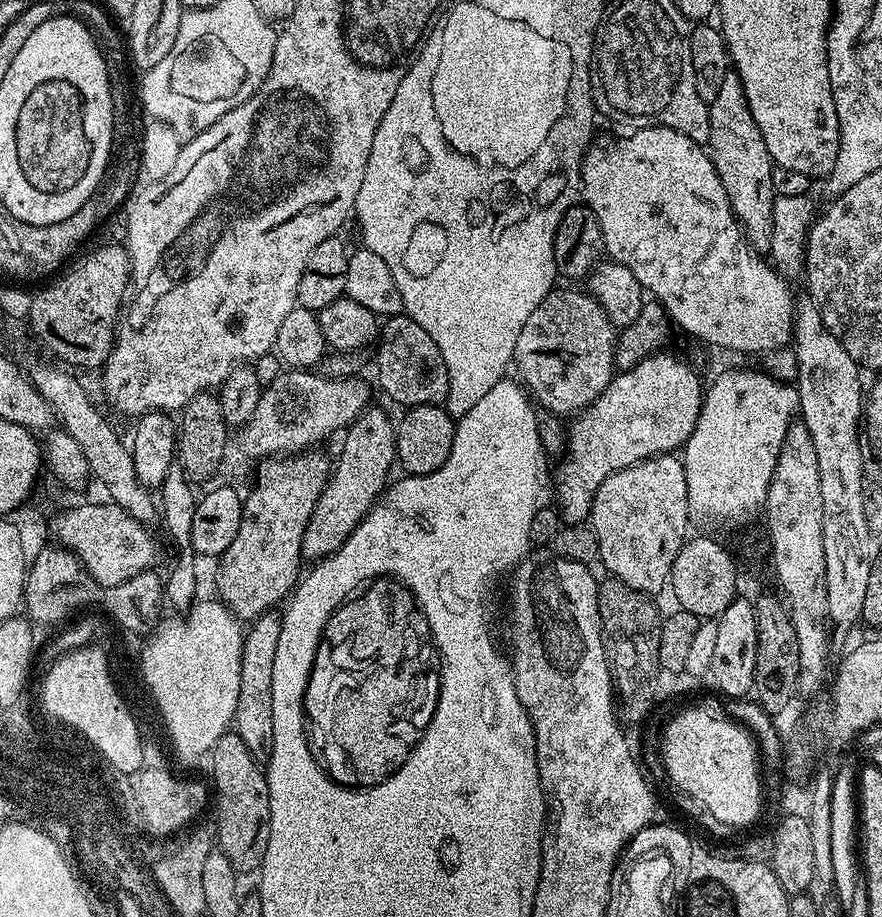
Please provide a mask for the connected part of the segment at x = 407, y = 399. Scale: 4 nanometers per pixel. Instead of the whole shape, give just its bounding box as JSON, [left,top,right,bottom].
[375,314,452,409]

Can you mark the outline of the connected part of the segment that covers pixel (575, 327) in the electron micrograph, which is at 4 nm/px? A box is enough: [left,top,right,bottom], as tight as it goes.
[512,286,618,418]

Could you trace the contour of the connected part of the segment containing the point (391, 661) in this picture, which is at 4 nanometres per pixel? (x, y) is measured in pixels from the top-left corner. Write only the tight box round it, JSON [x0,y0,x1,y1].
[306,578,440,790]

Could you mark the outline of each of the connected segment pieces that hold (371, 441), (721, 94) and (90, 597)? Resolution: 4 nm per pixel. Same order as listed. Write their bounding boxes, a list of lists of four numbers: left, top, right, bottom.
[[302,406,397,561],[706,70,777,254],[22,544,116,628]]

